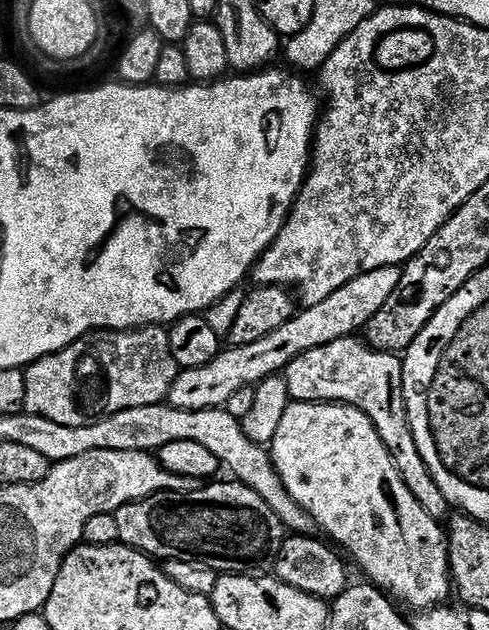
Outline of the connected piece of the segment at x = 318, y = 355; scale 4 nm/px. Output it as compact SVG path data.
M358 338L328 342L324 346L316 346L316 350L300 354L300 358L296 358L284 370L284 379L291 401L347 404L349 408L361 410L372 426L376 426L400 478L404 478L404 486L412 490L412 498L416 498L416 502L428 510L433 520L442 522L451 515L452 506L444 498L444 490L436 486L436 478L432 478L428 462L420 458L402 389L402 360L395 353L377 352Z

